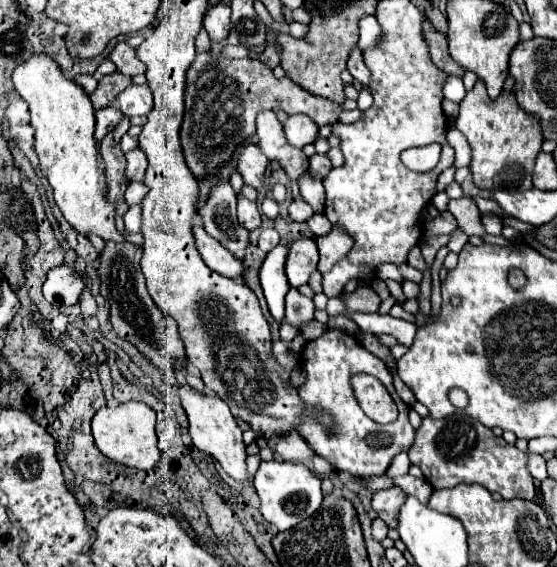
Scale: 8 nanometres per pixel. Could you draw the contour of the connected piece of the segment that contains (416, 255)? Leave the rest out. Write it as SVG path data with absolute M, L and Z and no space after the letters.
M415 246L411 252L409 252L409 260L407 260L407 264L409 266L413 266L413 268L417 268L417 270L427 270L427 264L425 264L425 260L423 260L423 256L421 256L421 250L419 250L419 246Z

